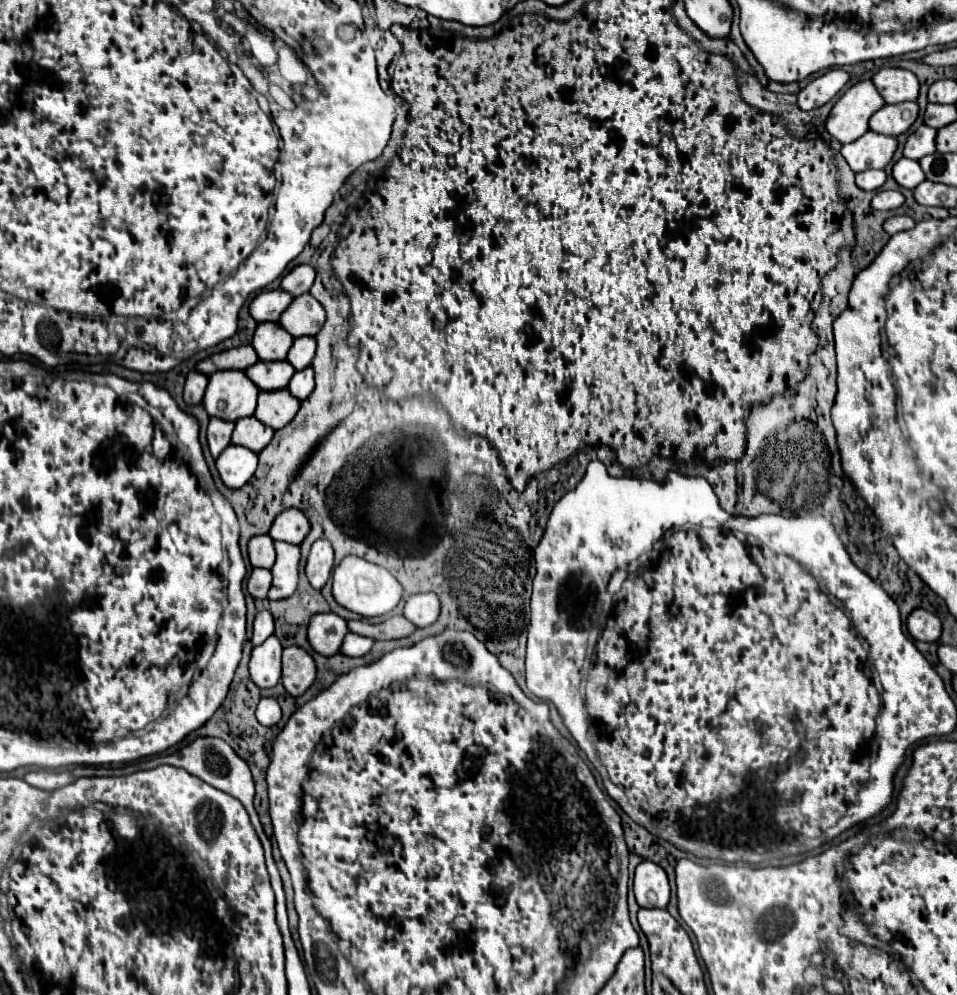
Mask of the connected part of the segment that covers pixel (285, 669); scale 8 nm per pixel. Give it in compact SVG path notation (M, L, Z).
M286 647L282 655L282 683L292 697L300 697L316 679L316 661L314 657L298 647Z

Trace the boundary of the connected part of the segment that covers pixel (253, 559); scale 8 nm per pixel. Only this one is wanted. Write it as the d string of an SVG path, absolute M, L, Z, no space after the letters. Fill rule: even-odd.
M258 535L250 539L248 543L248 555L252 567L266 567L272 569L276 561L276 549L274 549L274 539L270 535Z

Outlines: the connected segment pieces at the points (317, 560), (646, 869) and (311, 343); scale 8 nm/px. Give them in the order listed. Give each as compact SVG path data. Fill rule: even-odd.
M318 539L306 561L306 575L314 589L322 589L334 569L334 549L328 539Z
M642 861L634 873L634 895L640 907L666 909L670 885L664 869L652 861Z
M298 337L294 339L294 345L290 347L288 361L294 365L294 369L304 369L310 367L316 355L316 339L314 337Z

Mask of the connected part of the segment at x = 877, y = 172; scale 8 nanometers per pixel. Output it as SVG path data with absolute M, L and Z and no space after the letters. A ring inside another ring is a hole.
M870 169L870 171L856 173L856 185L864 191L876 191L884 185L884 181L886 181L886 173L882 169Z

